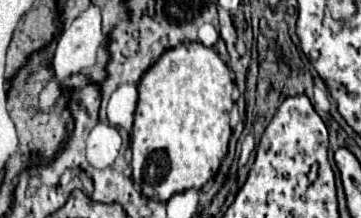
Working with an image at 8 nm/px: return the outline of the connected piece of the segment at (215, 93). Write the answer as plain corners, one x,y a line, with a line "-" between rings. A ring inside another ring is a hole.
186,41
180,47
168,49
162,53
158,63
150,67
138,85
138,105
136,119
130,133
130,149
132,149
132,181
140,185
142,195
154,201
168,201
172,195
182,193
186,189
200,189
208,183
222,159
228,151
230,141
230,111
234,107
232,101
234,79
232,71
218,57
214,49
204,47
198,41

